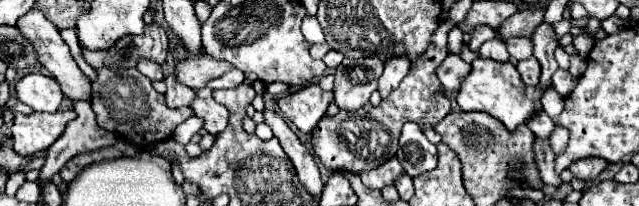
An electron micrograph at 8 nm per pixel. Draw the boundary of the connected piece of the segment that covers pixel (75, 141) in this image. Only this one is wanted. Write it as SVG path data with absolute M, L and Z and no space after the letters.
M73 102L73 110L77 112L77 118L65 128L61 140L57 140L57 144L47 150L45 164L39 176L41 184L51 182L51 178L59 174L59 170L67 164L65 160L73 158L75 154L113 146L119 140L117 134L113 136L113 132L107 132L97 124L89 102Z

